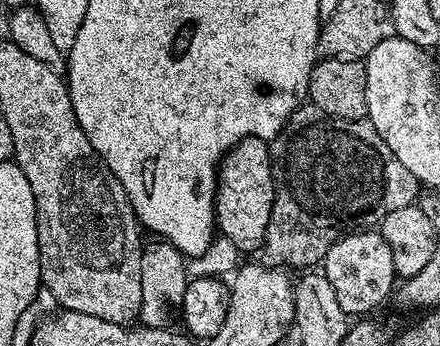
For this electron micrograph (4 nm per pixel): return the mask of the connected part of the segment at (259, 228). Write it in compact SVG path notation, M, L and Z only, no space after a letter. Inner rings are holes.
M243 138L224 155L218 171L216 188L216 225L219 233L236 245L237 251L259 251L266 240L270 214L276 203L277 175L274 173L274 154L268 151L269 143L262 138Z

